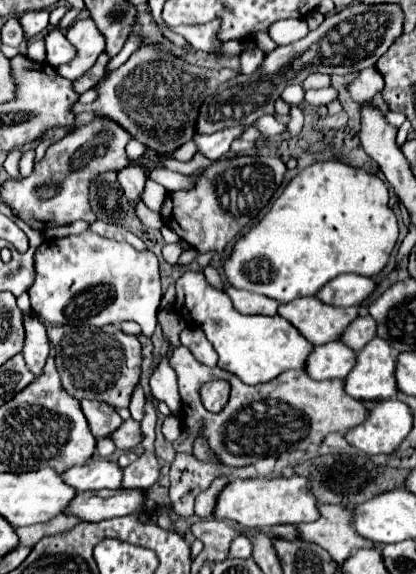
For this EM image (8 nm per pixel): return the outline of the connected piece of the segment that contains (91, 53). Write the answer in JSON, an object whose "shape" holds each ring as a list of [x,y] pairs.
{"shape":[[[92,18],[76,20],[68,28],[68,40],[70,40],[70,44],[74,44],[78,48],[78,58],[74,62],[58,66],[56,70],[62,78],[74,82],[82,74],[86,74],[86,70],[90,70],[90,66],[94,66],[96,58],[104,52],[106,42],[104,42],[104,36],[100,34],[100,30],[94,26]]]}

